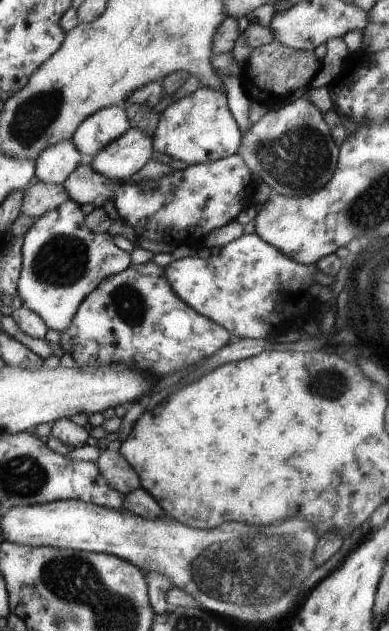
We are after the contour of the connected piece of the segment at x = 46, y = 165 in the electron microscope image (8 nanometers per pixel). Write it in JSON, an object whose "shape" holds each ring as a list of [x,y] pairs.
{"shape":[[[71,140],[47,146],[35,161],[36,178],[48,184],[64,184],[85,159]]]}

